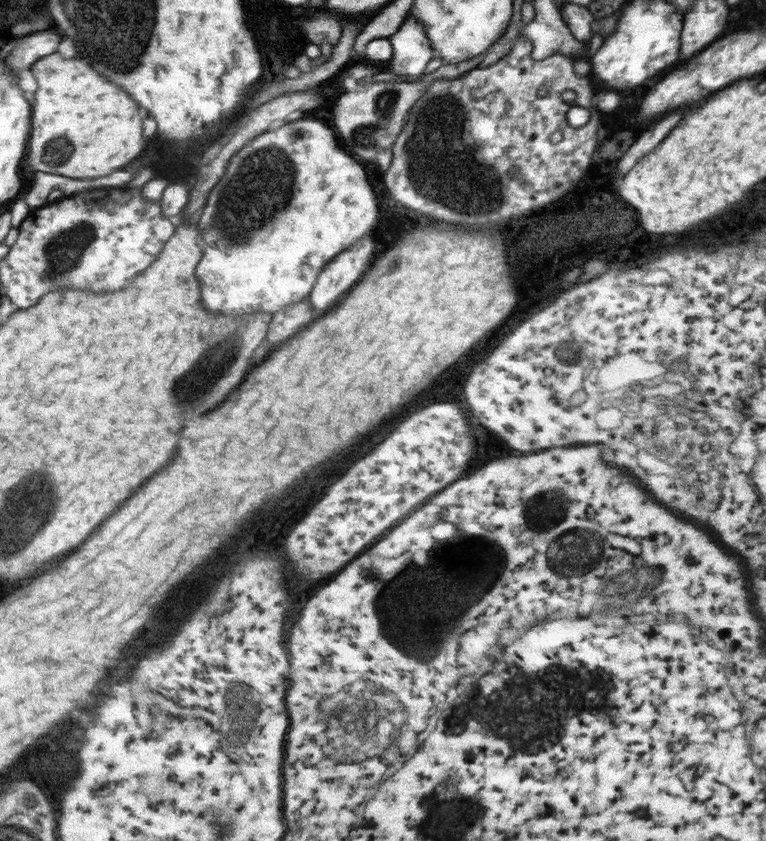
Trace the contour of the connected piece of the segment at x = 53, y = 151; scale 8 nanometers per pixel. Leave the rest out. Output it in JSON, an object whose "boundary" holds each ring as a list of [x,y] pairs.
{"boundary":[[[52,54],[34,66],[40,82],[34,102],[30,166],[36,172],[70,178],[102,178],[132,164],[146,148],[142,106],[120,86],[98,74],[90,62]]]}

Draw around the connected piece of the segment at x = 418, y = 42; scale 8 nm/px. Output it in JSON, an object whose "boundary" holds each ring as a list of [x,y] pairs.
{"boundary":[[[406,18],[396,34],[390,36],[390,42],[392,42],[393,53],[391,59],[387,62],[388,71],[392,72],[394,76],[398,76],[400,82],[418,83],[420,80],[427,80],[422,74],[424,74],[428,62],[436,54],[432,54],[434,51],[430,48],[430,40],[424,32],[424,26],[418,24],[416,18]]]}

